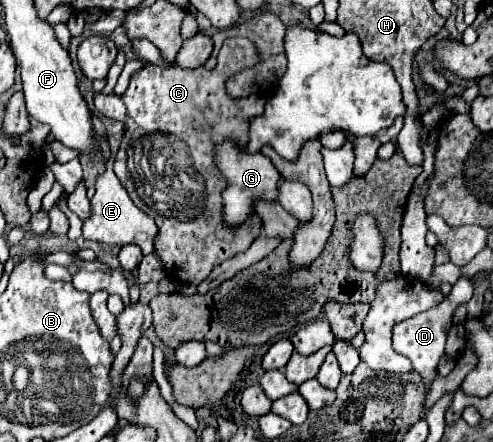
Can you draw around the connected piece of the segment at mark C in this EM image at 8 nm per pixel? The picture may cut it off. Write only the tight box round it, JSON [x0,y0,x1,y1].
[95,38,265,284]

